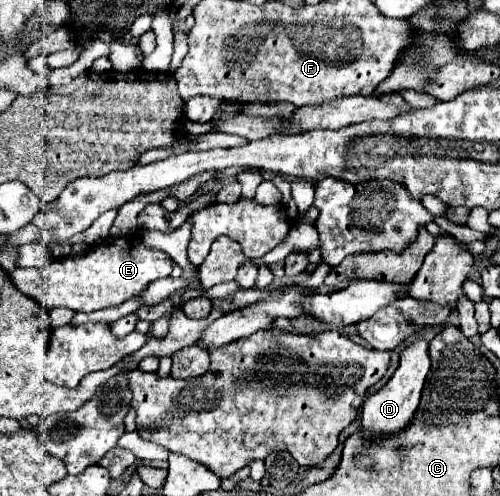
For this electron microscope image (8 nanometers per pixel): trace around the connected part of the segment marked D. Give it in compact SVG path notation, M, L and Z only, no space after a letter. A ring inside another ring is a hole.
M418 337L400 353L400 363L398 363L394 375L390 377L390 381L382 389L378 389L374 395L366 397L366 401L362 405L362 429L366 433L372 433L374 437L380 437L386 433L396 433L396 431L404 429L410 423L410 419L420 403L420 393L426 383L428 371L430 371L428 341L424 337Z

